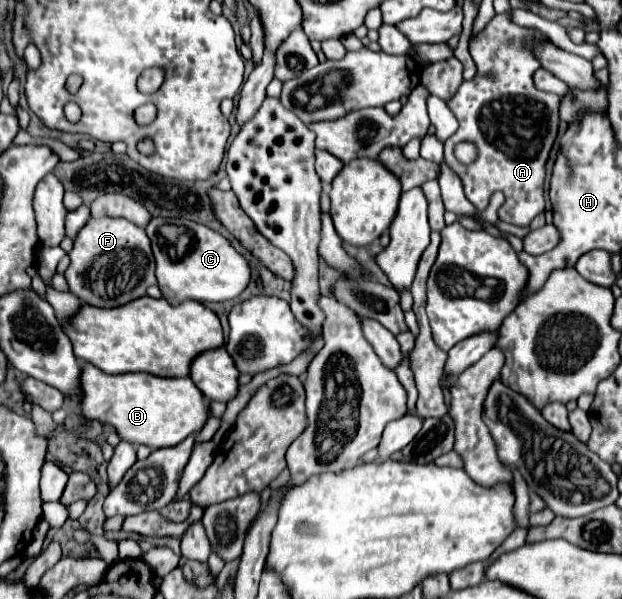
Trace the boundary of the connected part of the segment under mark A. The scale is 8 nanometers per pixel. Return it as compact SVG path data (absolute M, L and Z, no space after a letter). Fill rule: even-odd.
M495 16L487 28L469 42L469 54L477 66L477 76L469 82L461 82L455 96L447 100L449 110L455 114L459 128L445 142L445 162L453 168L453 172L461 178L467 200L481 212L487 208L493 192L501 190L505 194L505 204L499 208L499 220L529 226L531 220L545 210L543 182L545 182L545 164L555 142L559 130L559 96L541 96L535 86L529 86L533 72L539 68L539 62L527 52L527 44L535 36L541 36L537 30L527 30L511 22L511 16ZM459 142L473 142L477 146L477 160L471 164L461 164L453 150Z

